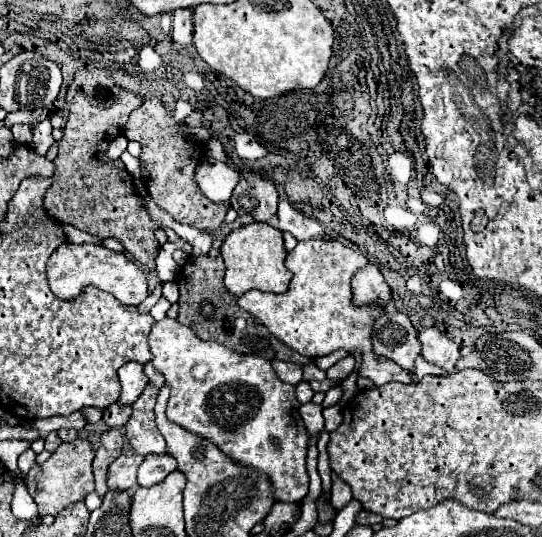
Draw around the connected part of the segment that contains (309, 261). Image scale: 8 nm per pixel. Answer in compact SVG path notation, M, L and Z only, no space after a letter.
M307 240L307 242L299 242L295 246L293 252L287 254L287 268L293 272L293 280L289 284L289 290L285 294L269 294L269 292L259 292L259 290L249 290L247 294L239 296L237 298L237 304L241 308L245 308L247 312L251 312L255 318L259 318L267 328L269 332L273 332L273 336L277 336L281 342L285 342L289 348L297 350L299 354L303 356L309 356L309 358L321 358L321 356L327 356L335 350L347 350L347 352L353 352L353 350L359 350L363 354L363 362L361 362L361 368L359 368L359 374L361 376L367 376L375 382L375 386L383 386L387 382L405 382L405 384L417 384L423 376L427 374L433 374L433 376L447 376L447 372L443 372L443 368L439 366L433 366L429 364L427 360L423 360L421 356L421 362L419 362L419 370L417 370L417 380L413 376L409 376L407 370L399 368L399 364L383 364L377 360L377 356L373 354L371 350L371 324L375 322L375 318L381 316L383 308L381 306L365 306L365 308L357 308L353 306L351 302L351 278L353 274L369 264L369 260L359 254L357 250L353 248L347 248L343 246L339 240Z

